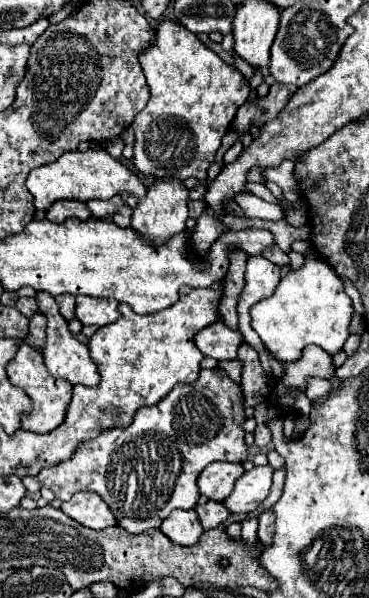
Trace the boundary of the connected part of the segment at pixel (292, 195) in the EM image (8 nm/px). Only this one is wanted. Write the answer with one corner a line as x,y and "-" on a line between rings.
283,160
279,168
263,170
263,174
265,174
267,180
271,180
271,182
275,182
275,184
281,186
281,190
283,190
283,198
285,198
287,202
293,202
293,204
295,204
295,202
301,200
301,196
299,196
297,190
295,190
297,180
295,180
295,176
293,176
293,170
295,170
295,164

